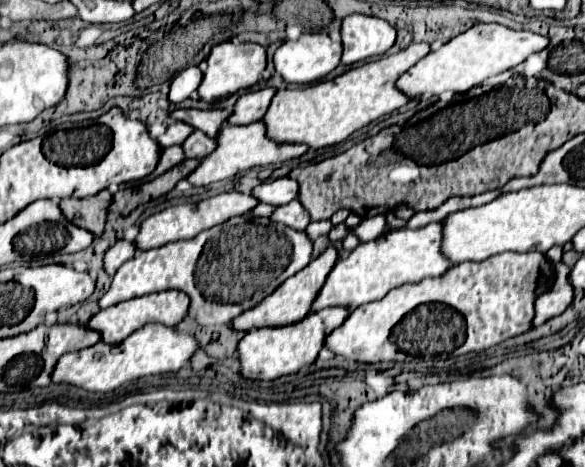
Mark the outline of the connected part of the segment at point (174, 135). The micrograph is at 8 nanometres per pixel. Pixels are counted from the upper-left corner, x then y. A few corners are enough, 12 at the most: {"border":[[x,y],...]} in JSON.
{"border":[[173,121],[155,141],[165,149],[181,145],[191,125]]}

